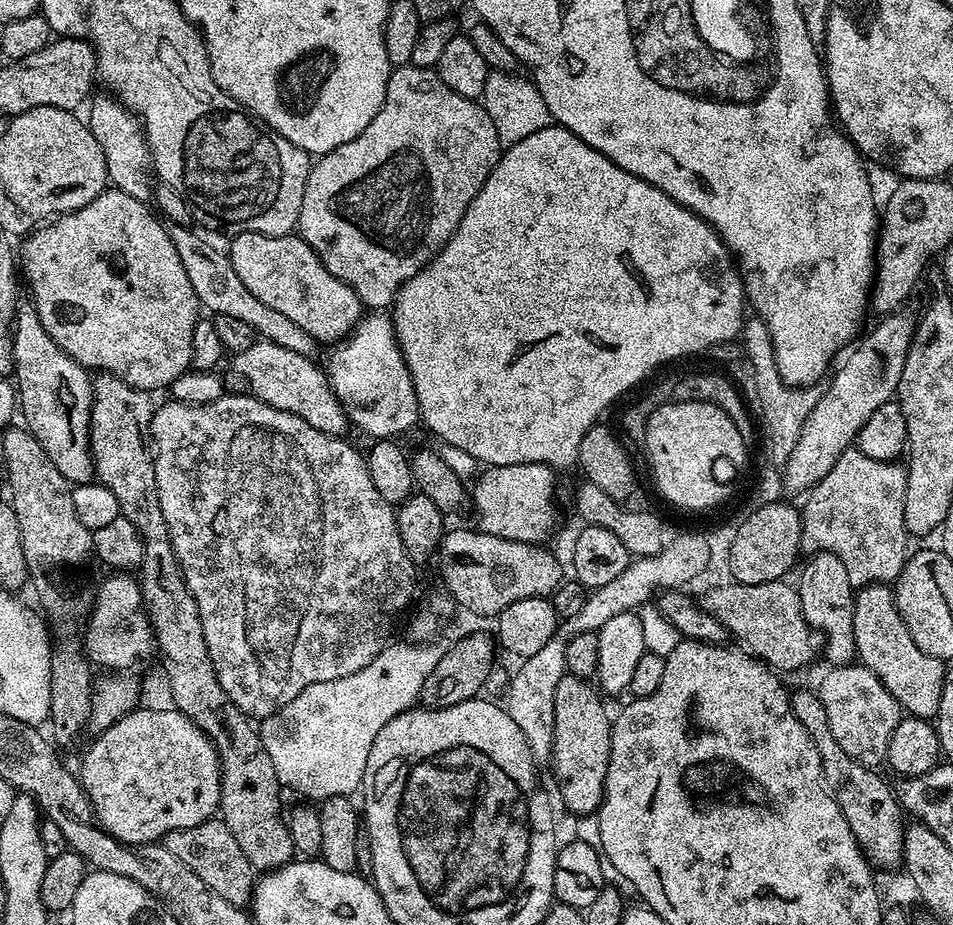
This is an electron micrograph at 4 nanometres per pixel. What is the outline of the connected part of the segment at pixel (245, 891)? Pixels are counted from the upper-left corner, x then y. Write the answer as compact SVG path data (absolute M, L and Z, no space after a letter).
M213 818L198 826L169 832L163 837L163 844L163 851L167 855L190 866L190 870L194 870L194 874L198 874L198 878L202 878L202 882L206 882L206 886L214 890L214 894L222 894L226 902L244 906L251 901L258 879L257 873L246 858L246 854L242 854L242 846L238 846L238 838L234 838L230 826L226 826L223 818Z

